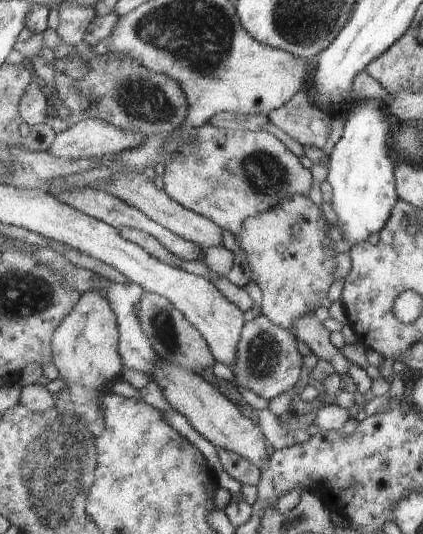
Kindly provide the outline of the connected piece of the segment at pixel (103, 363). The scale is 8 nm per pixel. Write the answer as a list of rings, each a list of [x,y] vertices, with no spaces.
[[[96,286],[93,290],[87,291],[80,299],[79,305],[67,317],[66,321],[56,332],[53,347],[57,369],[60,371],[60,378],[65,379],[69,385],[66,390],[57,395],[57,405],[63,412],[70,410],[76,412],[92,430],[96,438],[99,438],[107,430],[107,421],[103,415],[102,392],[107,393],[108,387],[112,387],[116,381],[122,379],[125,359],[120,351],[121,325],[116,310],[107,295]]]

